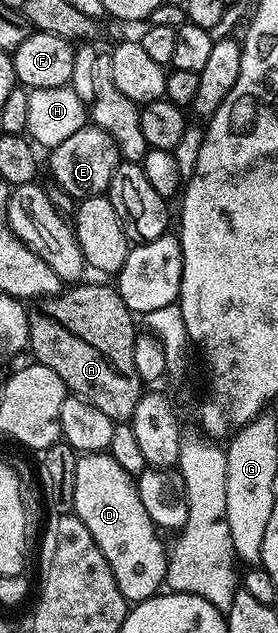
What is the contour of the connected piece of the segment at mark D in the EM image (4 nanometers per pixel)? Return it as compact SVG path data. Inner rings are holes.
M108 452L78 456L73 513L91 531L91 539L103 551L126 601L146 601L162 592L169 566L167 545L161 542L159 528L143 507L134 474L123 471Z

